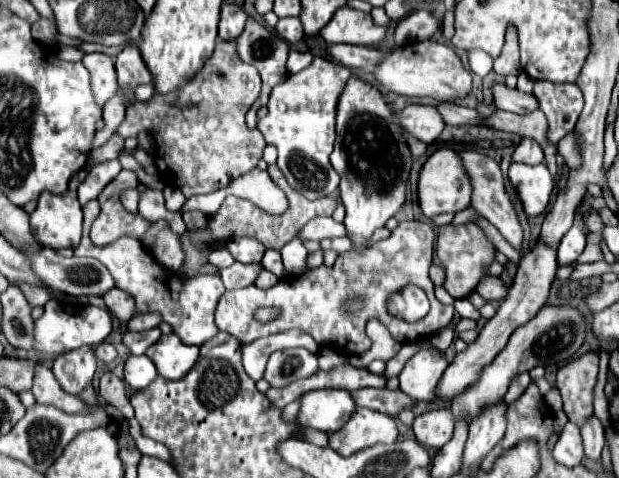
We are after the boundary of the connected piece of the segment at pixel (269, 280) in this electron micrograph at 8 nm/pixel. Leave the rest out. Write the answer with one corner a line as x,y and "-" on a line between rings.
265,268
259,270
259,274
255,278
255,286
259,286
259,288
271,288
271,286
275,286
275,282
279,282
279,278

